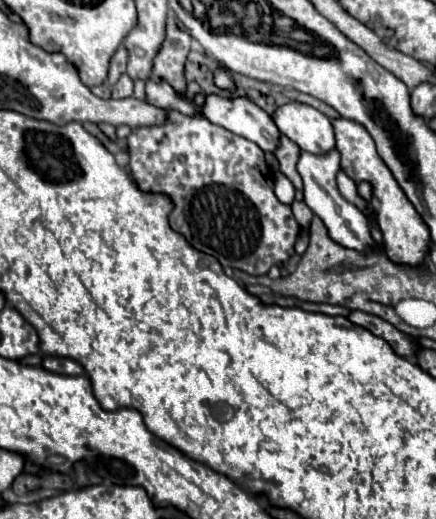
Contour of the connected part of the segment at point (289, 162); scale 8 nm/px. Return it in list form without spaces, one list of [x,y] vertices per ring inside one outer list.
[[[282,136],[280,146],[274,152],[280,162],[280,172],[294,184],[296,190],[302,190],[302,180],[300,180],[300,174],[296,172],[296,158],[299,158],[300,151],[300,148],[292,140]]]

